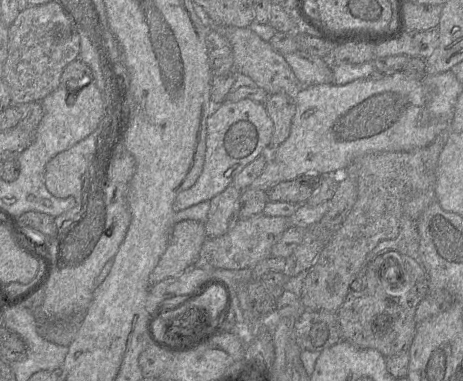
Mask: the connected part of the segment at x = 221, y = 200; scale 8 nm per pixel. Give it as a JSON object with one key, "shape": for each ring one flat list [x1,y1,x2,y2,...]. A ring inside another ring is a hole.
{"shape":[[230,184,209,201,208,216,204,222,208,238,222,236,236,224,238,221,236,202,240,192,240,189]]}

